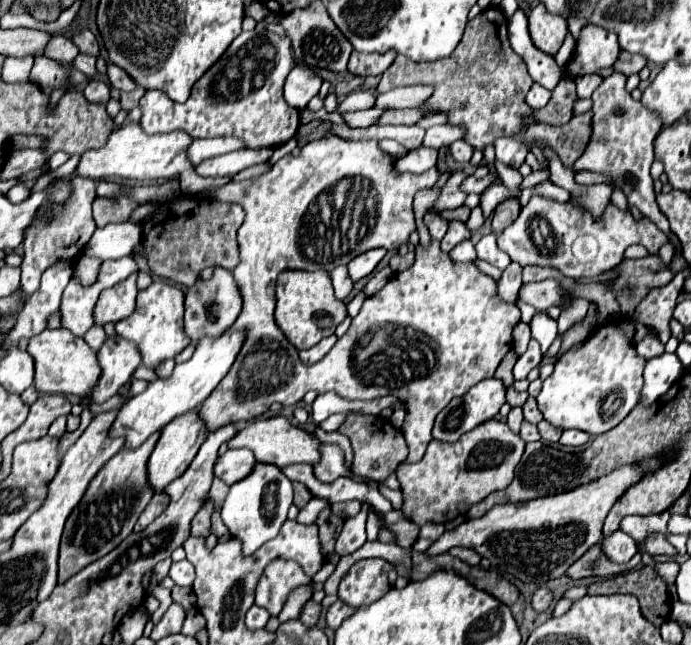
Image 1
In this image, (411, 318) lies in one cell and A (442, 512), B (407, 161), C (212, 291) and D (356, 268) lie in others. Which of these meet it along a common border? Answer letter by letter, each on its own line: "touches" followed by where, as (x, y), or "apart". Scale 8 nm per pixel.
A: touches (422, 456)
B: touches (410, 172)
C: touches (240, 297)
D: touches (365, 251)

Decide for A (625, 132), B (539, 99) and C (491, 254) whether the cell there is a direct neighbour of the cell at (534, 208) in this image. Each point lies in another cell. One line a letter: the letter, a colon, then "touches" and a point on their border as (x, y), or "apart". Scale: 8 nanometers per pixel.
A: touches (656, 226)
B: apart
C: touches (503, 249)

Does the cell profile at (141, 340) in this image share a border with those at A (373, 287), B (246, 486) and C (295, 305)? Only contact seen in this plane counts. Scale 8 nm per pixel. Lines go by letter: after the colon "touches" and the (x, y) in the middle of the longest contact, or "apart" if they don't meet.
A: apart
B: apart
C: apart

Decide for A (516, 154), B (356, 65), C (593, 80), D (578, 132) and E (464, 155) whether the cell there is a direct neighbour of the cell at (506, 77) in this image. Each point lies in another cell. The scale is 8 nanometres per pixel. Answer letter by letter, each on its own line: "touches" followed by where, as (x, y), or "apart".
A: touches (503, 137)
B: touches (389, 65)
C: touches (575, 87)
D: touches (554, 125)
E: touches (468, 143)

